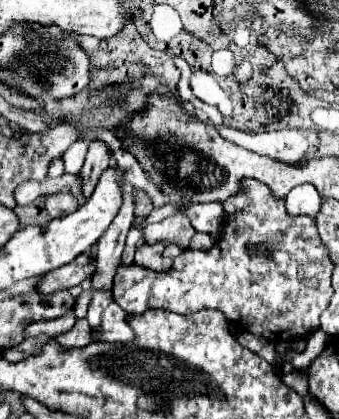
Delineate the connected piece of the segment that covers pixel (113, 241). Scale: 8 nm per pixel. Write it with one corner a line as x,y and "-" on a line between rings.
126,184
122,190
122,208
118,212
118,216
112,220
112,224
108,226
108,230
102,234
102,238
98,240
98,256
96,256
96,272
92,278
94,288
102,288
102,290
110,290
112,288
112,280
114,280
114,272
120,266
120,256
122,256
122,248
124,248
124,240
126,234
132,226
132,218
134,218
134,186

